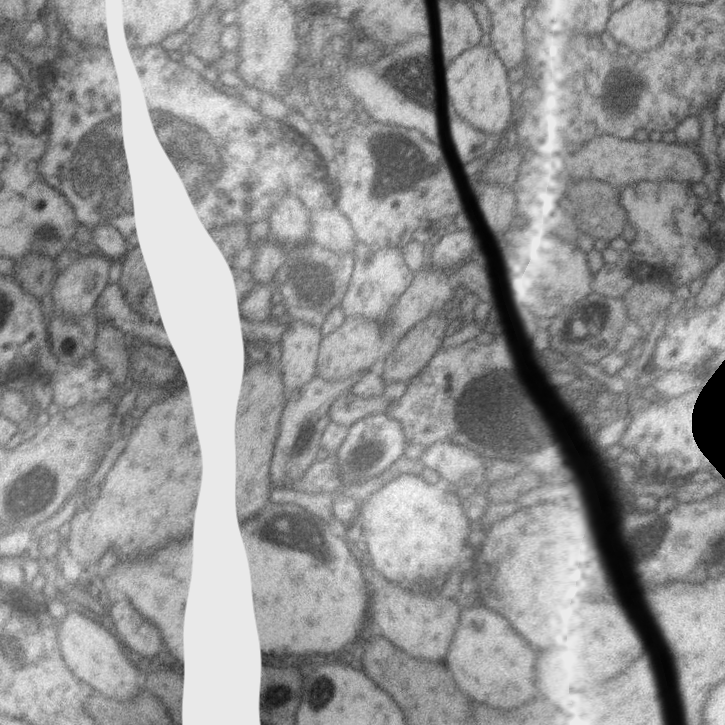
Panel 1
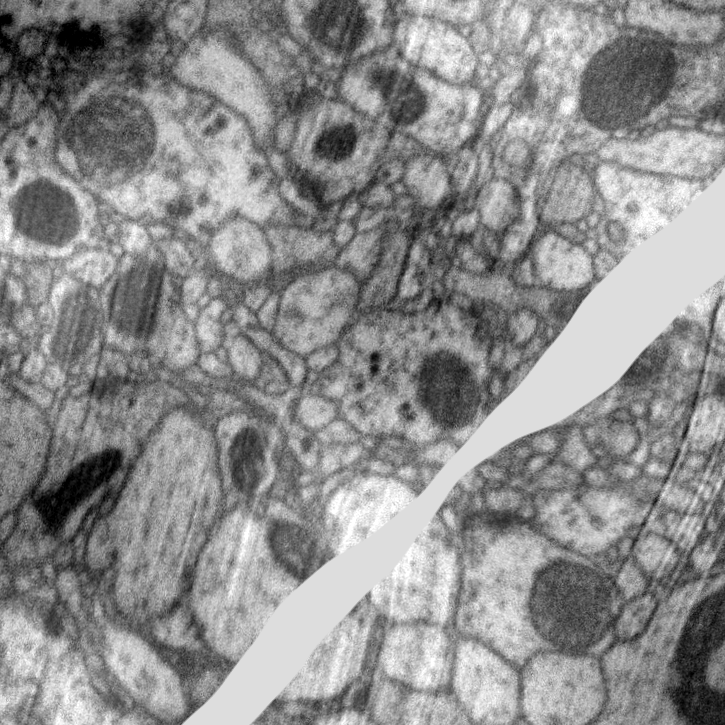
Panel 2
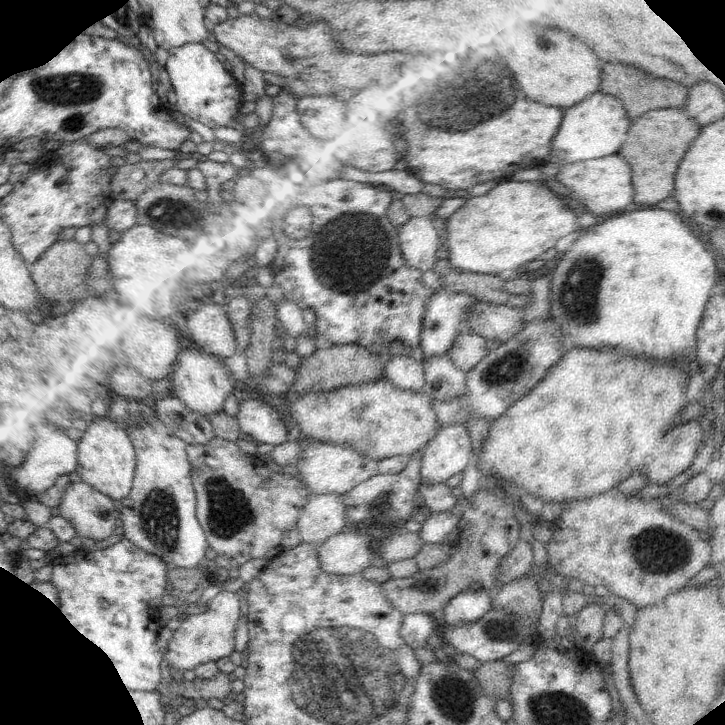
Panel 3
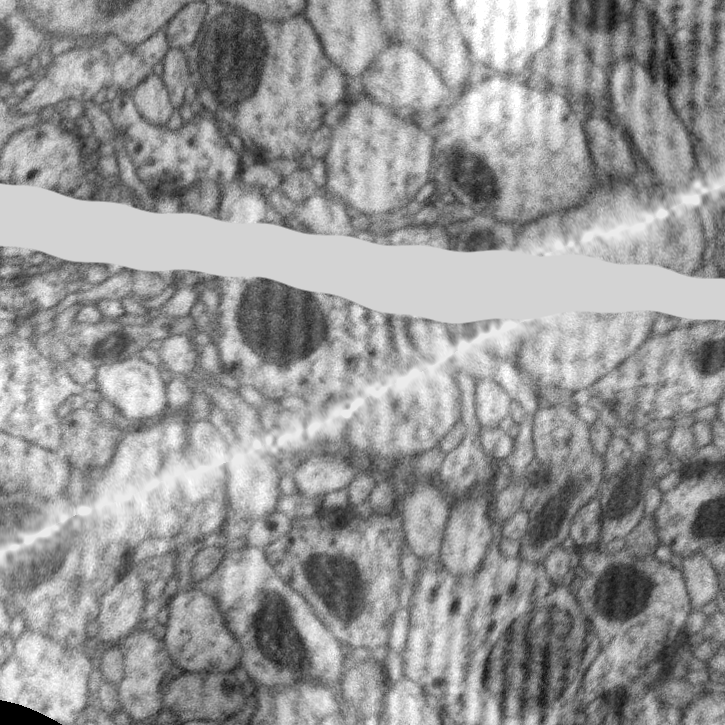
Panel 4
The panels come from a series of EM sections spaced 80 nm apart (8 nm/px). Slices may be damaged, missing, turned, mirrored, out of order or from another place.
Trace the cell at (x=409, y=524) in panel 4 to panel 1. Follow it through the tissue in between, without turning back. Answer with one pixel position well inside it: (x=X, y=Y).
(x=330, y=229)

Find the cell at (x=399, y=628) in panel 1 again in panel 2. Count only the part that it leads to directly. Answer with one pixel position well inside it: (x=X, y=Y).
(x=420, y=654)

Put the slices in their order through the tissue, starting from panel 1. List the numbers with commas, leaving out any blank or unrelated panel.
1, 3, 4, 2

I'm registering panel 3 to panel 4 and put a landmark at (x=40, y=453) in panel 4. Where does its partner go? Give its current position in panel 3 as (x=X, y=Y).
(x=15, y=261)

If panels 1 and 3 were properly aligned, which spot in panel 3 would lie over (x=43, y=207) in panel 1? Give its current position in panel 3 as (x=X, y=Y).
(x=433, y=717)

